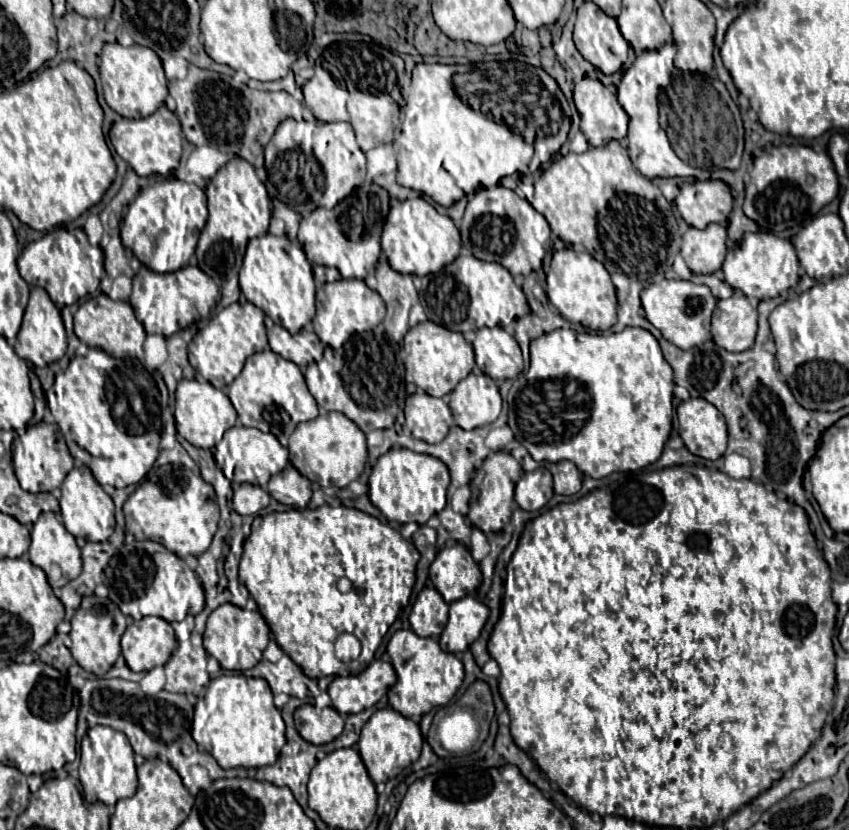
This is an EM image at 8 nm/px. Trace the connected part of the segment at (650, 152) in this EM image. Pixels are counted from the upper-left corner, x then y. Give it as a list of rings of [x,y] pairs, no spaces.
[[[673,43],[666,44],[661,50],[643,51],[623,73],[623,79],[617,87],[617,100],[629,115],[629,157],[639,173],[647,179],[695,175],[695,169],[675,155],[665,131],[659,127],[658,95],[671,84],[676,75],[682,73],[673,65],[675,55],[676,47]]]

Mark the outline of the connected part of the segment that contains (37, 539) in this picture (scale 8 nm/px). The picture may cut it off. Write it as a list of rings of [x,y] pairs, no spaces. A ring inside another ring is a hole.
[[[41,513],[35,521],[31,529],[29,561],[49,575],[53,587],[61,587],[81,573],[81,551],[75,537],[63,527],[55,513]],[[53,567],[61,571],[53,575]]]

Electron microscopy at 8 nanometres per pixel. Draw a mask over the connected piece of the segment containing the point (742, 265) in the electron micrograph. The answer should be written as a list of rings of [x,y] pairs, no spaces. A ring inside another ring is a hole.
[[[747,233],[725,257],[723,263],[725,281],[733,287],[743,291],[747,297],[767,299],[779,297],[783,291],[791,289],[799,281],[799,261],[791,241],[779,239],[771,233]]]

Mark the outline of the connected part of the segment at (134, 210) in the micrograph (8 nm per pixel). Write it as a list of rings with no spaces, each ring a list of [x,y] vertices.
[[[165,179],[145,187],[127,207],[121,223],[121,241],[133,255],[157,273],[169,273],[189,263],[207,223],[207,195],[193,183]]]

